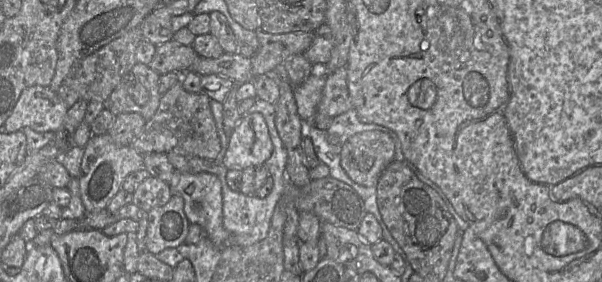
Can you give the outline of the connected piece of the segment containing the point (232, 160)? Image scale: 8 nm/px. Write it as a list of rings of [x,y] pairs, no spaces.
[[[247,113],[233,129],[223,158],[227,169],[243,170],[264,164],[273,152],[273,144],[264,117]]]

